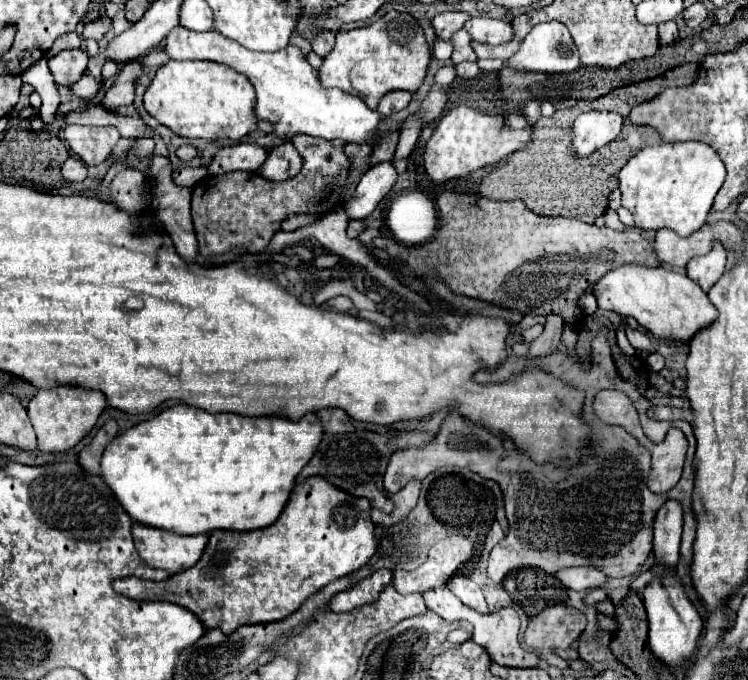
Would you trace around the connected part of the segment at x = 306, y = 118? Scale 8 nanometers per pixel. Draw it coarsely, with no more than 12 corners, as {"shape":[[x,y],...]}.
{"shape":[[176,27],[170,59],[214,61],[246,75],[258,119],[372,143],[380,113],[340,89],[294,45],[256,53],[216,31]]}

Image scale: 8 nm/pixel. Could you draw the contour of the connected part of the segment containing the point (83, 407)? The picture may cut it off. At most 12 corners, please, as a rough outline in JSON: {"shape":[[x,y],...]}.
{"shape":[[40,389],[28,415],[46,453],[70,451],[104,409],[100,391]]}

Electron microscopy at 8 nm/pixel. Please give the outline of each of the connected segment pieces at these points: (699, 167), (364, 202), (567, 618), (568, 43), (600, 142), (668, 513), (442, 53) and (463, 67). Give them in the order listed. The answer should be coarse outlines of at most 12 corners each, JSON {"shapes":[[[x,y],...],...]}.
{"shapes":[[[660,143],[620,171],[640,229],[686,237],[726,169],[706,143]],[[392,161],[370,167],[344,209],[366,219],[394,187]],[[552,605],[530,621],[532,649],[568,649],[586,615]],[[560,21],[534,25],[506,63],[570,73],[578,49]],[[582,113],[574,123],[576,155],[584,157],[618,137],[622,117]],[[670,499],[656,513],[654,555],[678,563],[684,509]],[[440,37],[434,41],[434,57],[450,59],[454,47]],[[466,61],[456,65],[462,79],[472,79],[480,73],[476,62]]]}

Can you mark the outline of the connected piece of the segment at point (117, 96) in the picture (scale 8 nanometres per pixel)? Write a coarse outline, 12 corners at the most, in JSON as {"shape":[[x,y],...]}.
{"shape":[[128,61],[106,91],[104,109],[132,105],[142,61]]}

